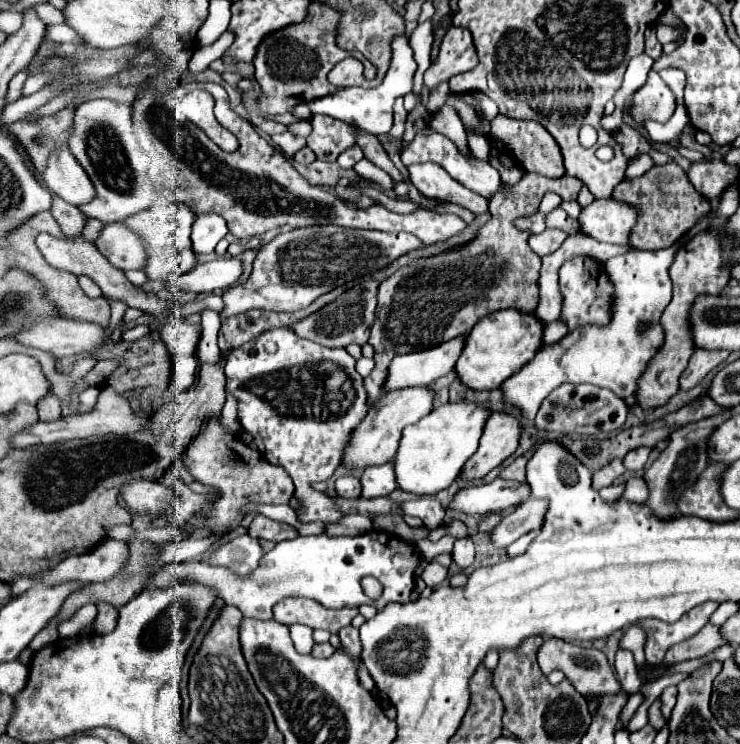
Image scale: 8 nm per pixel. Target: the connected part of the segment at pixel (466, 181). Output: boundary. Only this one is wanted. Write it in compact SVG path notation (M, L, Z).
M430 127L422 129L422 131L414 137L414 141L402 151L402 163L404 163L406 167L408 167L408 165L414 165L414 163L426 163L426 161L440 163L456 181L460 181L464 187L468 187L468 189L472 189L472 191L484 195L486 199L490 199L494 193L498 193L498 189L502 189L502 185L504 185L502 177L498 177L498 171L496 171L492 165L488 165L488 163L484 163L484 161L478 161L478 159L466 159L466 157L456 149L456 145L454 145L450 139L446 139L444 135L432 131Z

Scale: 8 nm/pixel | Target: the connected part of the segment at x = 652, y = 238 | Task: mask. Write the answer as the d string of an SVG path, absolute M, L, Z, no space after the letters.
M676 163L654 165L642 177L618 183L612 197L634 205L640 213L638 225L634 227L634 231L630 235L630 243L636 249L672 247L710 211L710 201L706 201L702 195L696 193L696 189L690 185L686 173Z

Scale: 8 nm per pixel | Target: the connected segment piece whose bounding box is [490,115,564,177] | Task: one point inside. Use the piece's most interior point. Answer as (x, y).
(535, 149)

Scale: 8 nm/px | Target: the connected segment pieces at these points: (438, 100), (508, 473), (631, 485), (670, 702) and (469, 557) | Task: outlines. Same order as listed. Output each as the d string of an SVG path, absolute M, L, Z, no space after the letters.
M444 81L444 83L438 85L434 91L430 91L430 99L428 99L428 105L426 105L428 113L436 113L436 109L444 105L448 91L450 91L450 89L448 89L448 81Z
M524 453L522 457L516 457L516 459L514 459L514 461L512 461L508 467L504 467L504 469L502 469L500 477L502 477L502 479L524 481L524 465L526 465L528 457L530 457L530 453Z
M632 475L632 477L626 481L626 487L624 487L622 499L634 501L634 503L642 503L646 497L648 497L648 491L646 491L644 479L642 479L640 475Z
M670 685L662 693L662 715L664 715L664 719L670 719L674 703L676 703L676 685Z
M458 539L458 541L454 543L452 559L454 559L454 565L456 565L460 571L468 569L468 567L474 563L474 555L476 555L476 551L474 551L472 539Z

